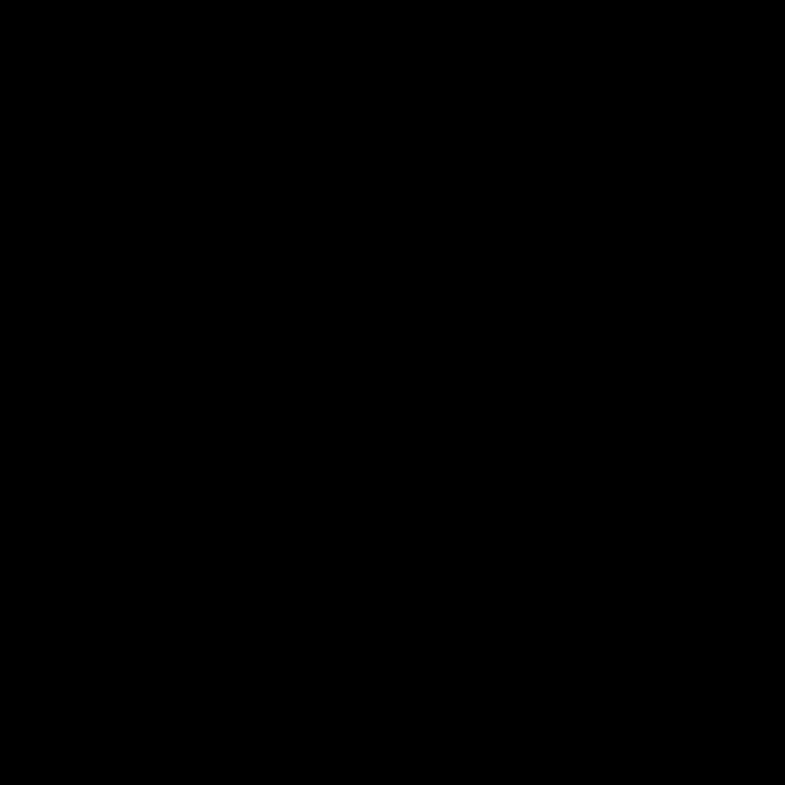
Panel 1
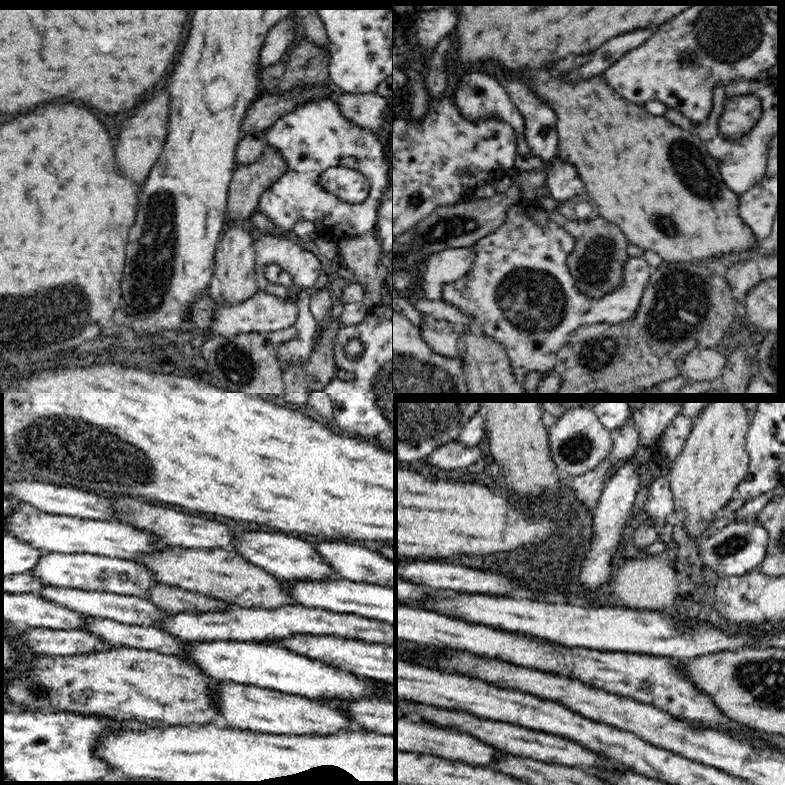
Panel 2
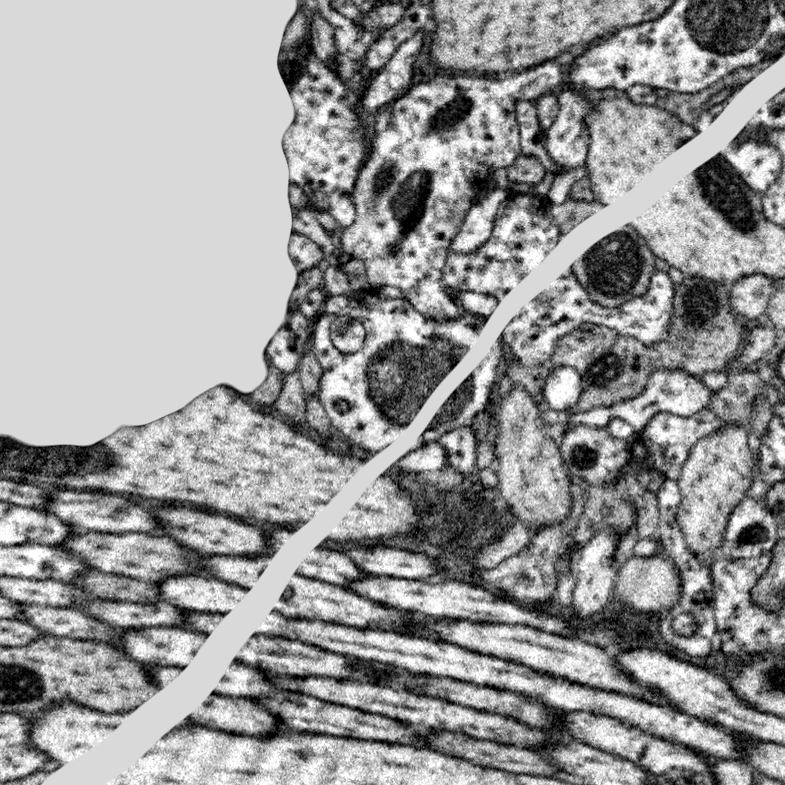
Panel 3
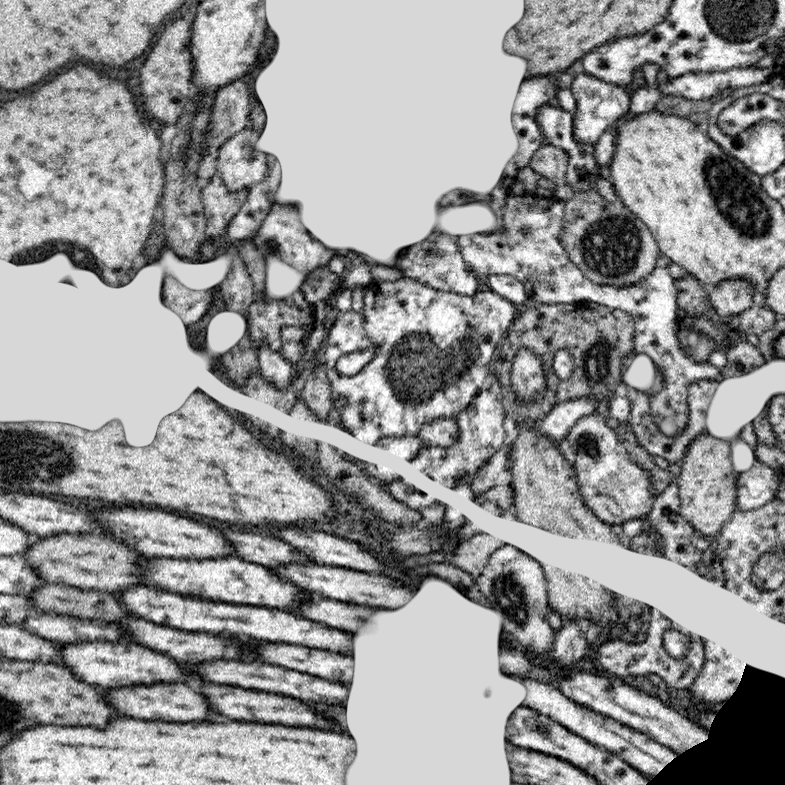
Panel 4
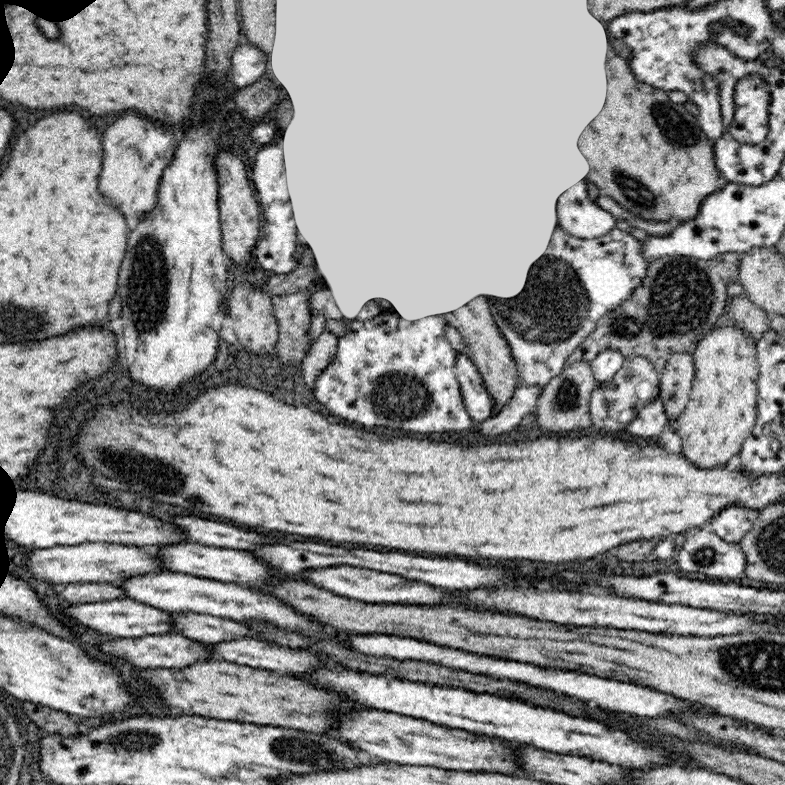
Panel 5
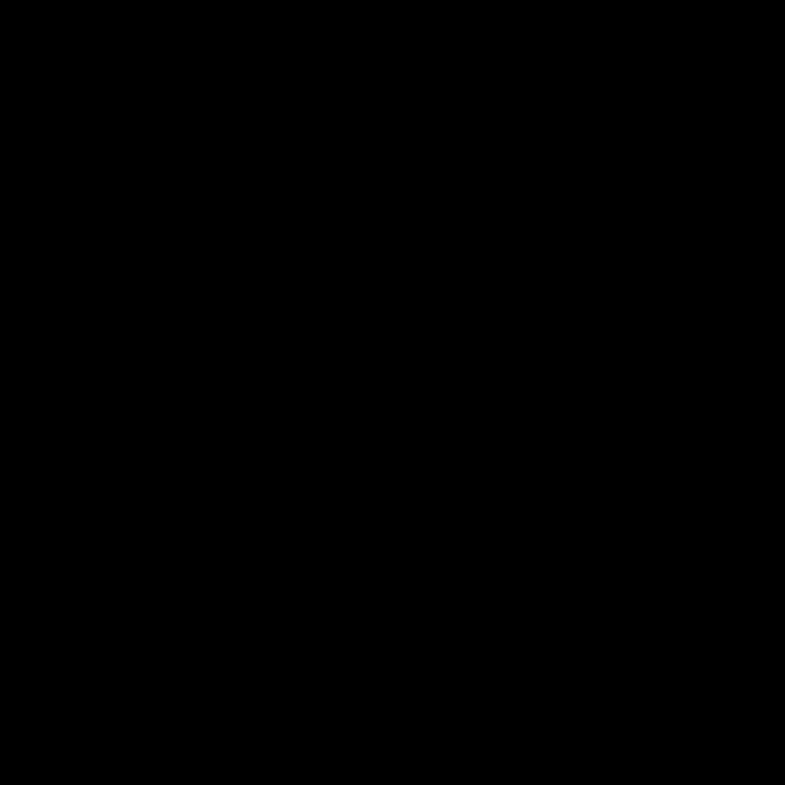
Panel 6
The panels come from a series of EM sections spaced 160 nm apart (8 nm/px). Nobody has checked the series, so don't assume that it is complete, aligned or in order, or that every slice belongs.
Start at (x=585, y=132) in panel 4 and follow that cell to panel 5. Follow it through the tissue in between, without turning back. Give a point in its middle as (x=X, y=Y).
(x=578, y=215)

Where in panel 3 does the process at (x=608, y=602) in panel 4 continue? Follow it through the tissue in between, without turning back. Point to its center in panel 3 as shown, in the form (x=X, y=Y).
(x=531, y=476)

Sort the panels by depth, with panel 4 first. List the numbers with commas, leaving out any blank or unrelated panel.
4, 3, 2, 5

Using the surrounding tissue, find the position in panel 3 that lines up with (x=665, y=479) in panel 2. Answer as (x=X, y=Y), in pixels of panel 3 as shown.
(x=670, y=479)

